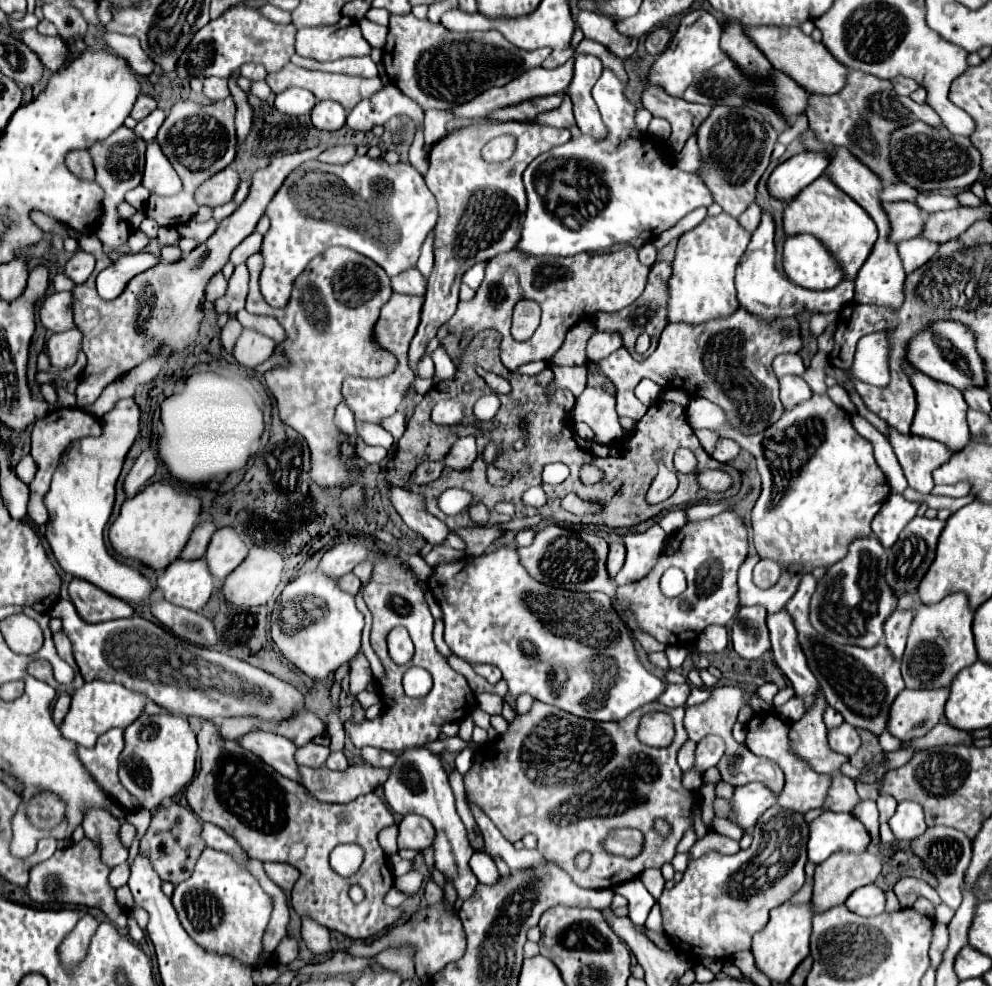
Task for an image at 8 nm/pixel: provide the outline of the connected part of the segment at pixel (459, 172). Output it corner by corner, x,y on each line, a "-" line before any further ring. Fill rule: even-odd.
479,122
447,134
429,150
429,170
425,182
439,204
439,220
435,226
435,266
427,280
427,296
421,312
421,324
409,346
409,366
417,378
417,364
427,352
427,344
435,338
437,330
455,314
459,302
461,276
477,262
491,260
493,256
513,250
521,240
523,218
527,210
525,188
521,174
539,154
553,146
565,144
571,138
567,128
547,124
521,124
521,122
-
511,134
517,138
515,156
507,162
491,164
481,158
481,148
495,136

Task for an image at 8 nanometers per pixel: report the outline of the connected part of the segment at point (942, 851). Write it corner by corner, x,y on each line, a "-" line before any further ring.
931,826
921,836
911,840
911,850
923,862
923,866
937,878
937,894
941,896
941,900
949,908
957,910
961,904
963,876
965,876
965,870
967,870
967,866
971,862
971,854
973,854
973,840
955,828

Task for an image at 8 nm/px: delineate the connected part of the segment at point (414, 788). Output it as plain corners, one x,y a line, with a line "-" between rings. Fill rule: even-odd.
421,746
421,750
405,750
401,756
397,756
397,762
391,768
391,776
387,778
383,790
385,790
387,804
397,814
401,814
401,816
421,814
433,822
433,826
435,826
435,840
433,840
435,868
445,876
445,880
449,880
455,886
461,902
469,900
473,890
479,884
477,876
469,868
469,858
475,850
467,842
465,826
455,810
455,798
453,798
451,786
447,782
447,772
443,770
439,756
431,754
423,746

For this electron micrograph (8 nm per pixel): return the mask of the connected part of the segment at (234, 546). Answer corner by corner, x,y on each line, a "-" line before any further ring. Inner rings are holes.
227,526
215,532
215,538
211,538
211,546
207,548
205,560
209,564
211,574
217,580
225,580
247,556
249,548
241,540
235,528

